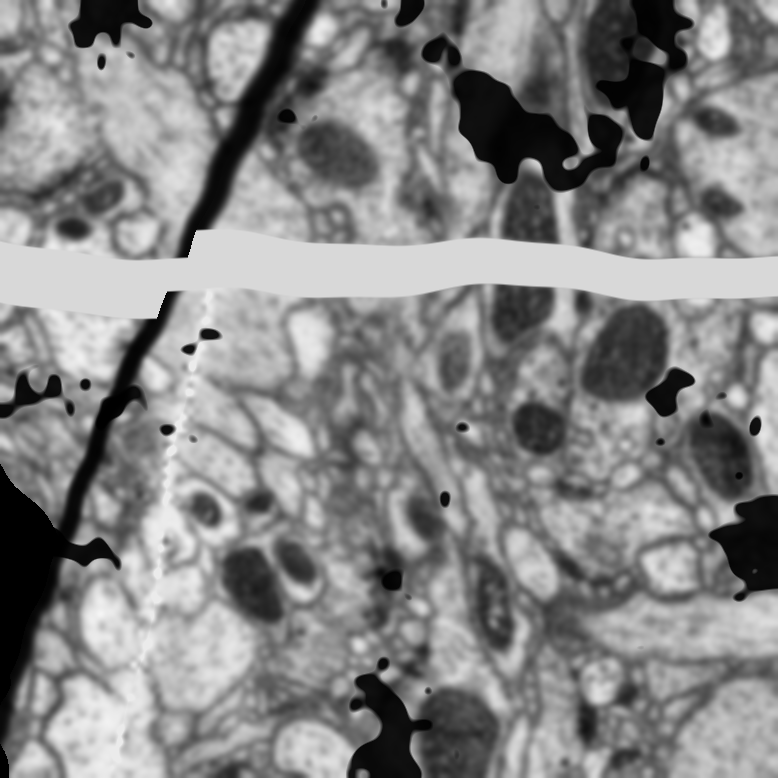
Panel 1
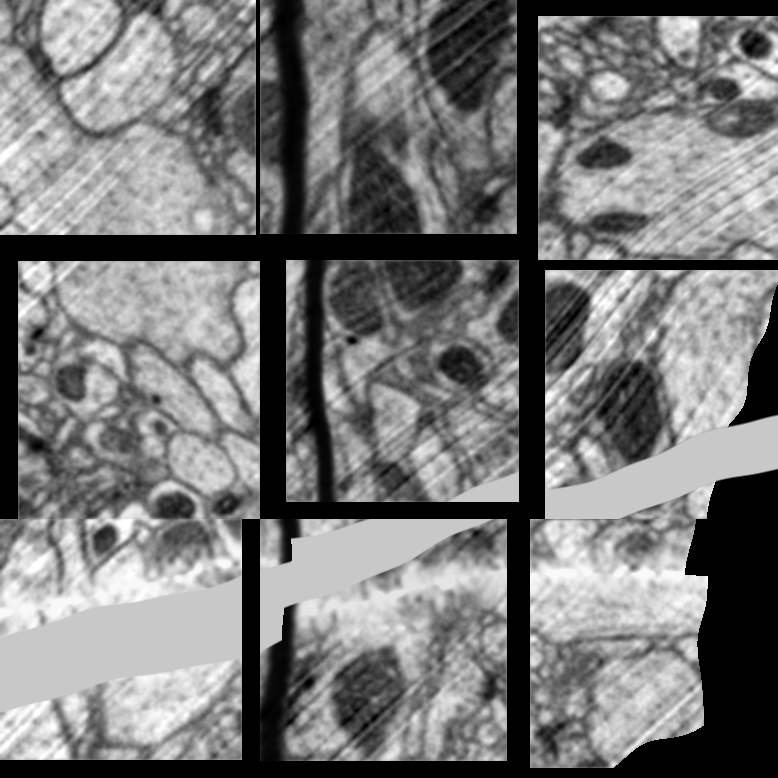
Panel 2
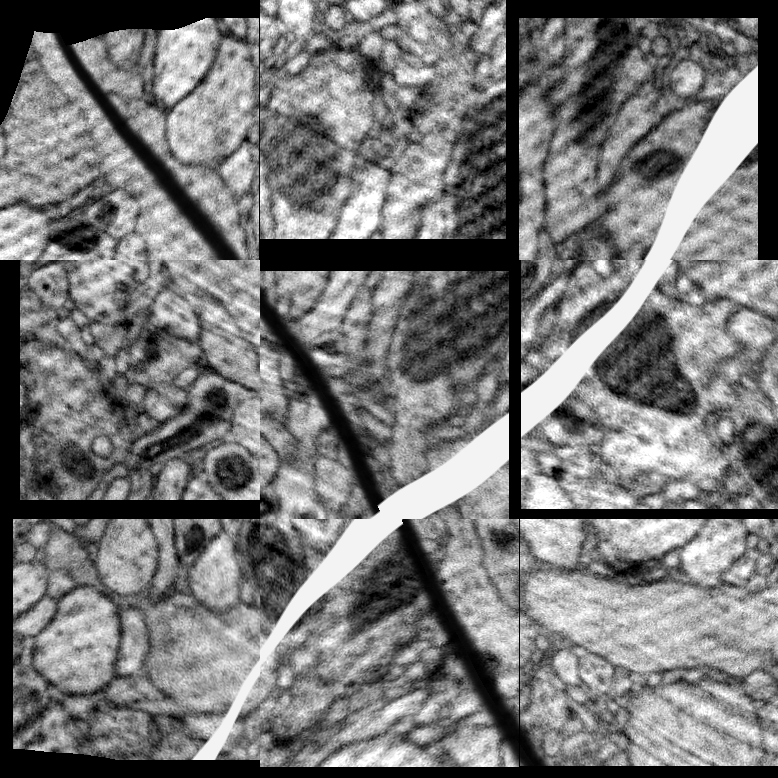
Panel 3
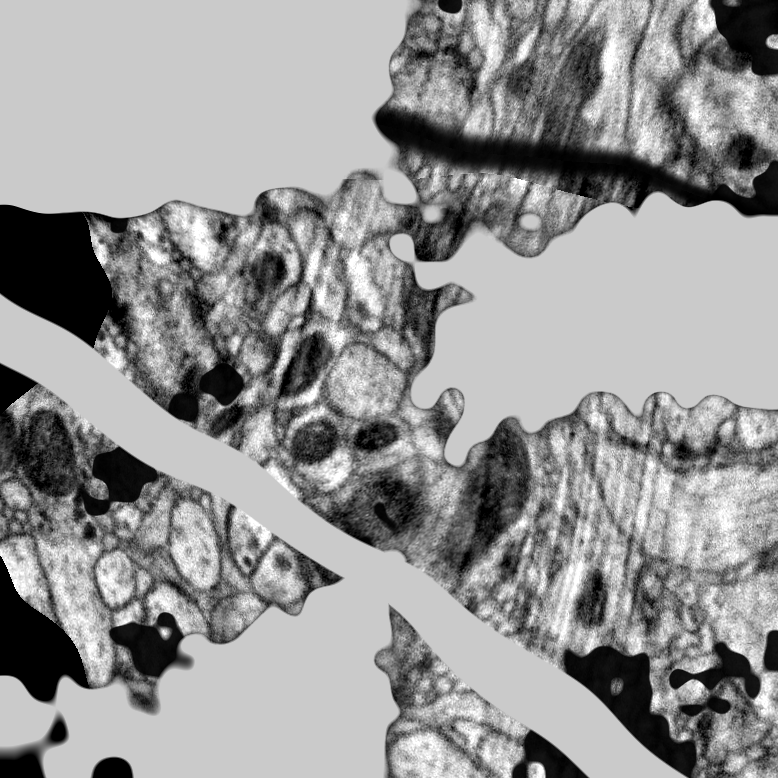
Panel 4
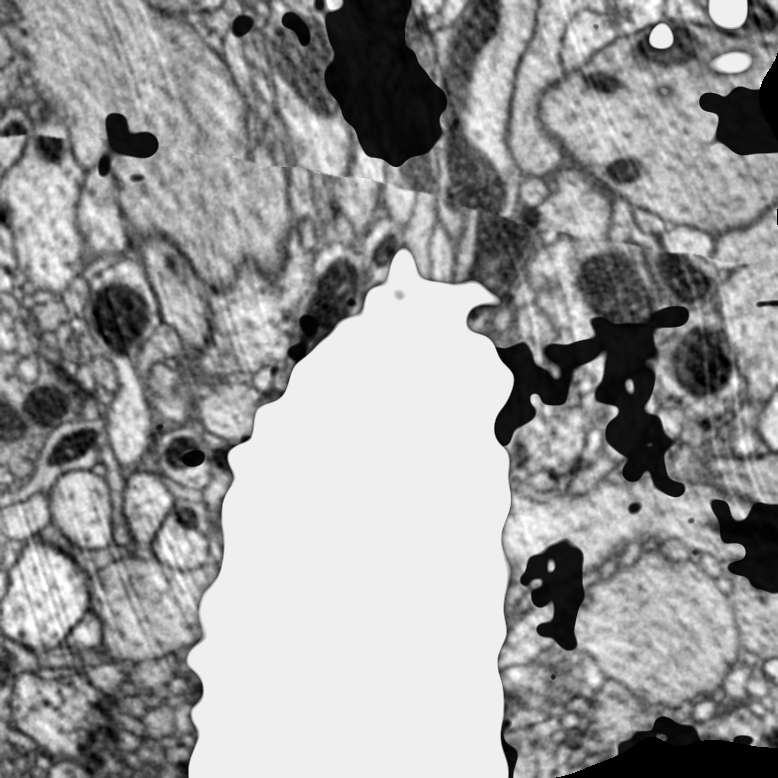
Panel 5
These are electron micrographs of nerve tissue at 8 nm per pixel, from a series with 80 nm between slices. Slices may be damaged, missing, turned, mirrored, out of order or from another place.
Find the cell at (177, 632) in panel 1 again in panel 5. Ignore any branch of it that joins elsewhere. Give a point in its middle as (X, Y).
(150, 609)

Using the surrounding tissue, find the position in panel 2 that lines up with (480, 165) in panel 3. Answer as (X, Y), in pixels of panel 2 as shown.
(364, 112)

